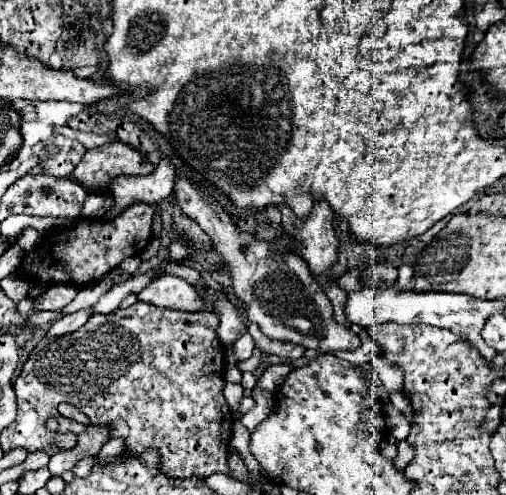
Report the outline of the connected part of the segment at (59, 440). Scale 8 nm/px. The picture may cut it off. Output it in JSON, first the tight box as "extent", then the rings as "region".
{"extent":[54,433,76,451],"region":[[[56,433],[54,435],[54,443],[62,449],[62,451],[70,451],[76,445],[76,435],[74,433]]]}

